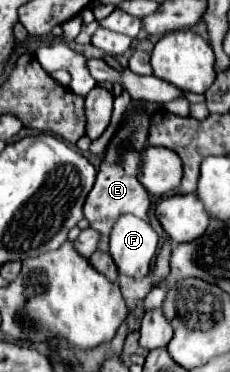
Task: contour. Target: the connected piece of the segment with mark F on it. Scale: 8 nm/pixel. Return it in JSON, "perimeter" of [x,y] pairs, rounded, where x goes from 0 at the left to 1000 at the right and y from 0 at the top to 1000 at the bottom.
{"perimeter":[[[530,578],[478,626],[478,685],[513,728],[565,745],[626,745],[687,664],[687,626],[591,578]]]}

